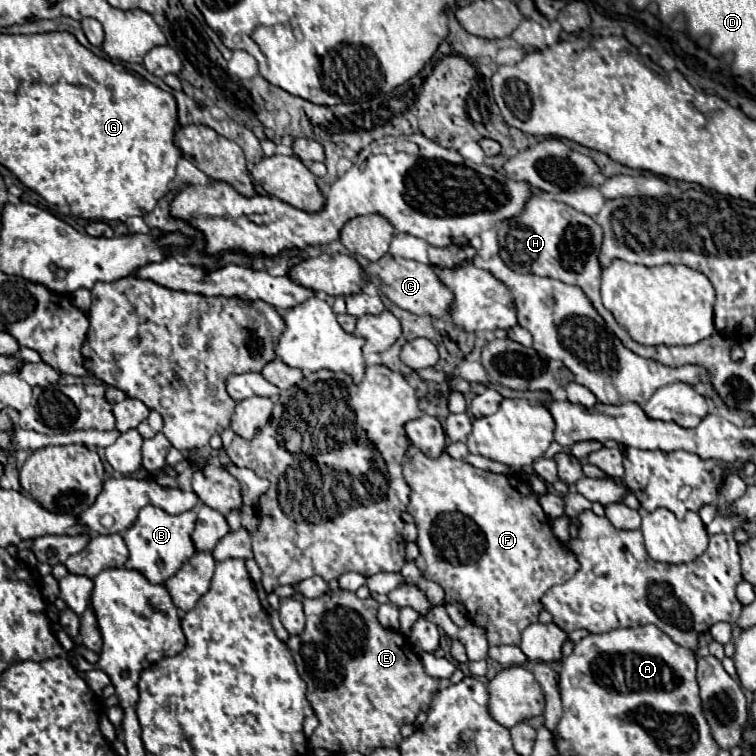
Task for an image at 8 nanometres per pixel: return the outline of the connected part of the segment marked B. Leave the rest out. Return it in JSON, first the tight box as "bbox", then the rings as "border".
{"bbox":[123,505,197,585],"border":[[[147,505],[139,511],[135,523],[123,533],[123,539],[129,549],[129,559],[125,563],[127,569],[135,569],[143,573],[151,583],[163,585],[169,577],[173,577],[185,561],[195,555],[195,545],[191,533],[195,529],[197,513],[185,511],[181,515],[169,515],[163,509]]]}

